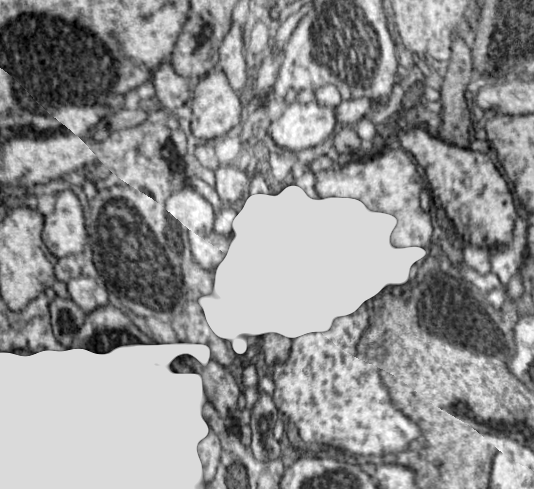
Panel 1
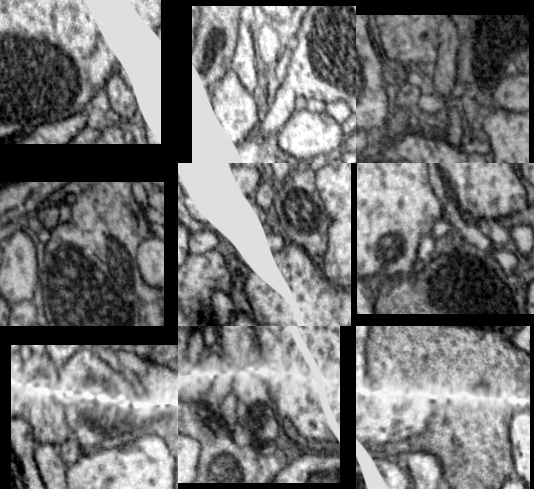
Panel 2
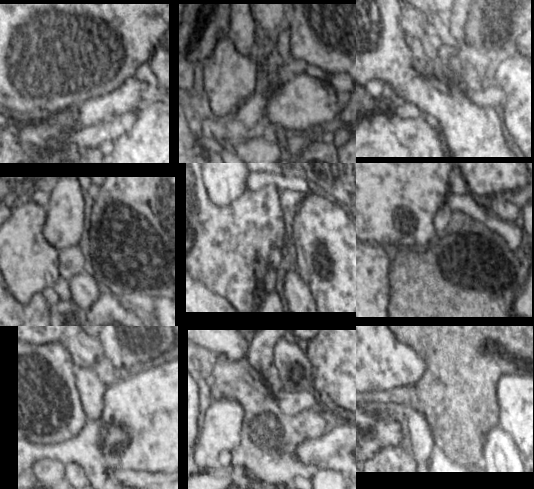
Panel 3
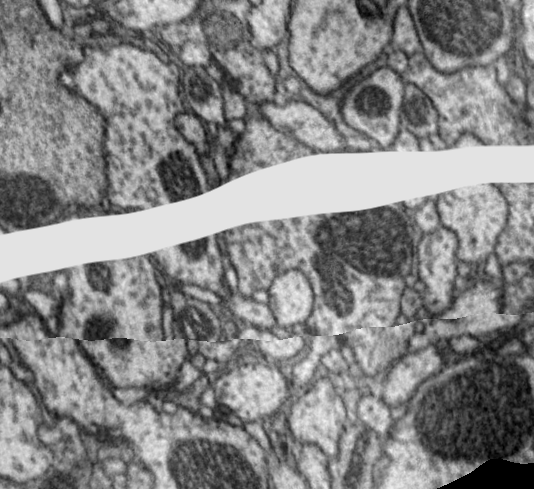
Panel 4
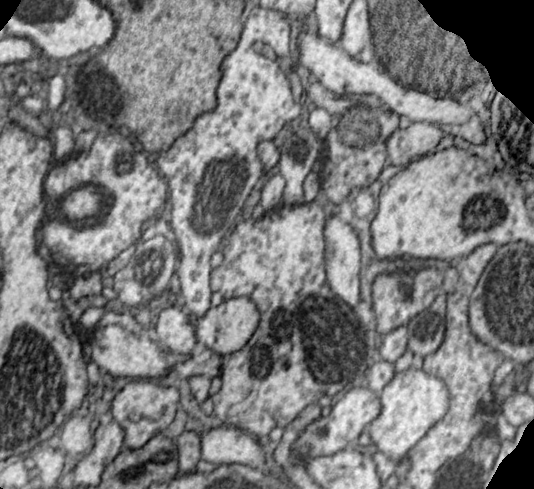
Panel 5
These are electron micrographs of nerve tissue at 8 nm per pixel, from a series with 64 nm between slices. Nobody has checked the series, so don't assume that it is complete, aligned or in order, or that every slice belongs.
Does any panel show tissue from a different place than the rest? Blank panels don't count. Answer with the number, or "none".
none

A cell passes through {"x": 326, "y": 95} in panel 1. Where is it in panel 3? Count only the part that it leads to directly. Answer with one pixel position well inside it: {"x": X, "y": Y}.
{"x": 341, "y": 83}

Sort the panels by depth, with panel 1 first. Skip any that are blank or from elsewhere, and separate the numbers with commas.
1, 2, 3, 4, 5

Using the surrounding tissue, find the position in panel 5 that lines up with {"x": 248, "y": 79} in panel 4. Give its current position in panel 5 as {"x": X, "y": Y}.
{"x": 340, "y": 173}

